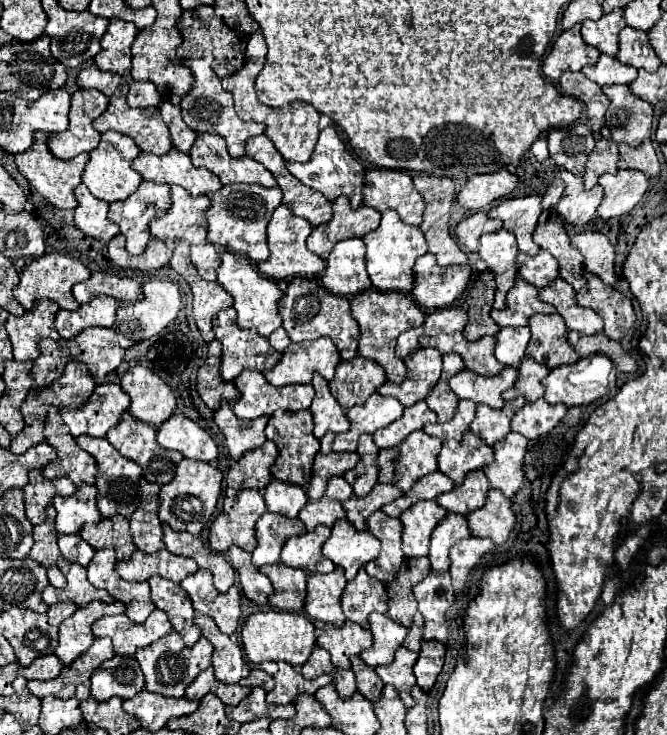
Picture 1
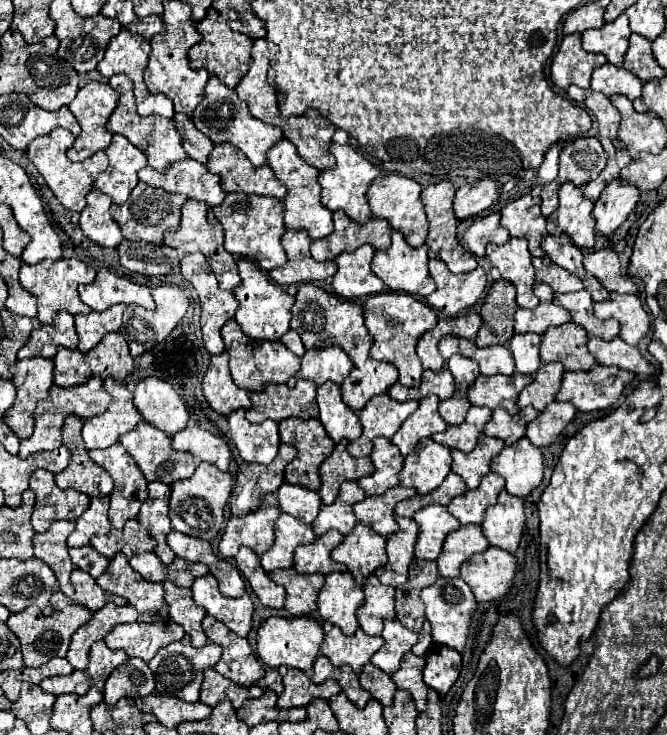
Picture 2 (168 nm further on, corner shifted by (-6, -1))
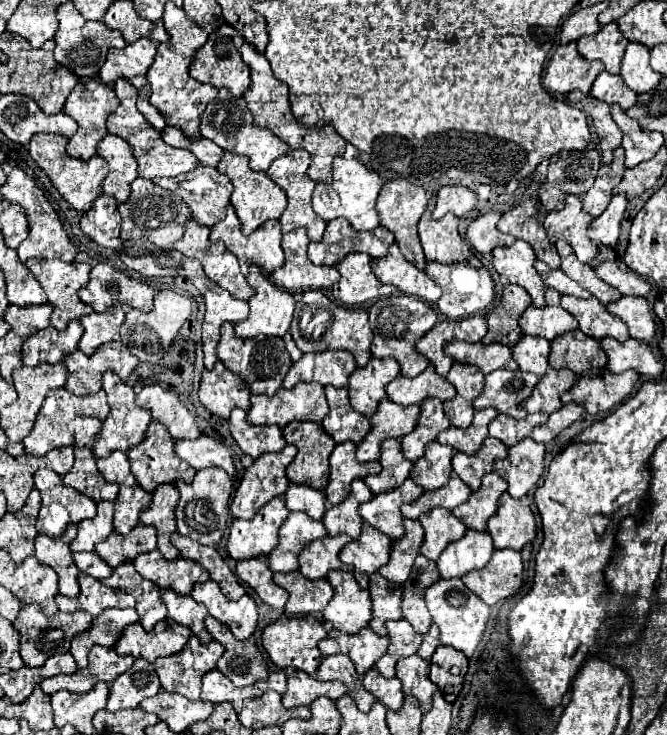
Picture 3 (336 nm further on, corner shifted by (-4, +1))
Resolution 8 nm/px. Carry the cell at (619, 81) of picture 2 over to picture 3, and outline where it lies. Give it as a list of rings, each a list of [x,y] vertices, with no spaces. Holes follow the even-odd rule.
[[[602,71],[596,77],[590,95],[606,101],[608,105],[618,103],[622,109],[628,109],[638,101],[638,95],[632,93],[632,89],[624,83],[624,79],[620,75],[612,75],[608,71]]]

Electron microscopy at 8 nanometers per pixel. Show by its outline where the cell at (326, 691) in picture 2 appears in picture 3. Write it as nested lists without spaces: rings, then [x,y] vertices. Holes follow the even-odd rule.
[[[294,671],[294,675],[288,677],[288,691],[282,695],[284,707],[298,707],[298,705],[310,705],[316,697],[328,697],[336,701],[346,693],[346,687],[340,681],[332,683],[320,683],[312,679],[308,673]]]

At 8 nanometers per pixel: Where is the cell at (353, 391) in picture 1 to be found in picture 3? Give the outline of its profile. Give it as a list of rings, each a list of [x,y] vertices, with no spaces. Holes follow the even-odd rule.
[[[386,357],[386,359],[370,359],[366,367],[356,369],[350,375],[348,393],[350,393],[350,405],[354,411],[362,411],[362,415],[370,417],[378,401],[386,397],[386,385],[396,379],[400,373],[398,361]]]

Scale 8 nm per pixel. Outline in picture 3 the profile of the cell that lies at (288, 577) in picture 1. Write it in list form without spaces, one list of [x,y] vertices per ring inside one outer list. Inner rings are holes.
[[[300,571],[292,573],[274,573],[276,585],[284,587],[290,597],[286,603],[286,613],[290,615],[308,615],[308,613],[320,613],[328,601],[332,599],[334,591],[328,583],[328,579],[308,579]]]

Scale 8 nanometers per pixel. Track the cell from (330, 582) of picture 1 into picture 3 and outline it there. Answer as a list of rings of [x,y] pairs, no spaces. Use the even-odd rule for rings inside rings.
[[[330,571],[328,581],[334,589],[334,597],[322,611],[324,621],[344,633],[358,633],[372,617],[368,589],[362,589],[348,571]]]

